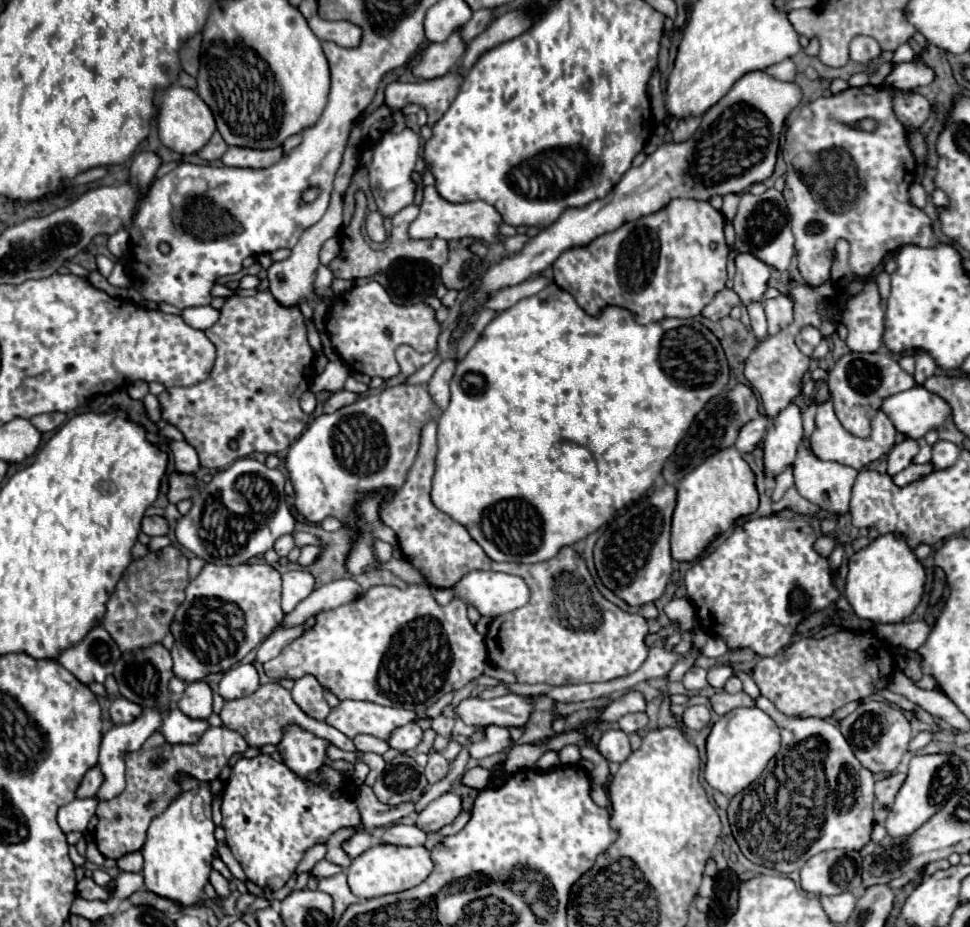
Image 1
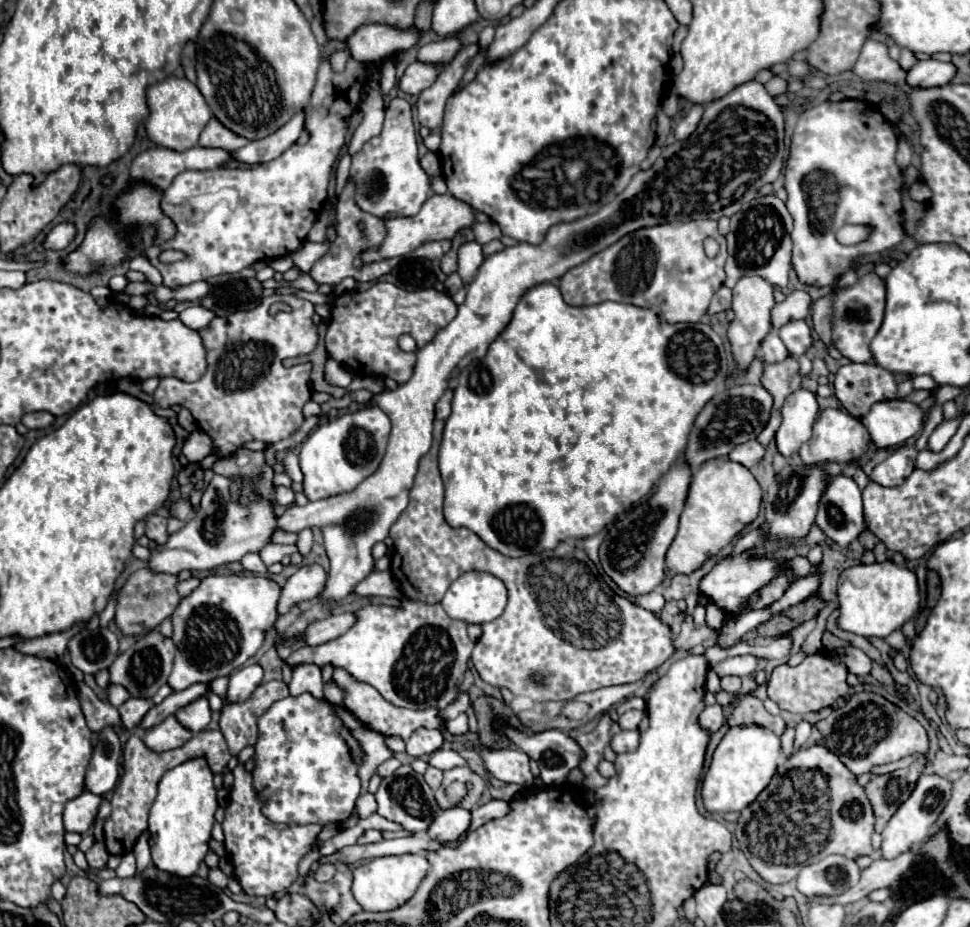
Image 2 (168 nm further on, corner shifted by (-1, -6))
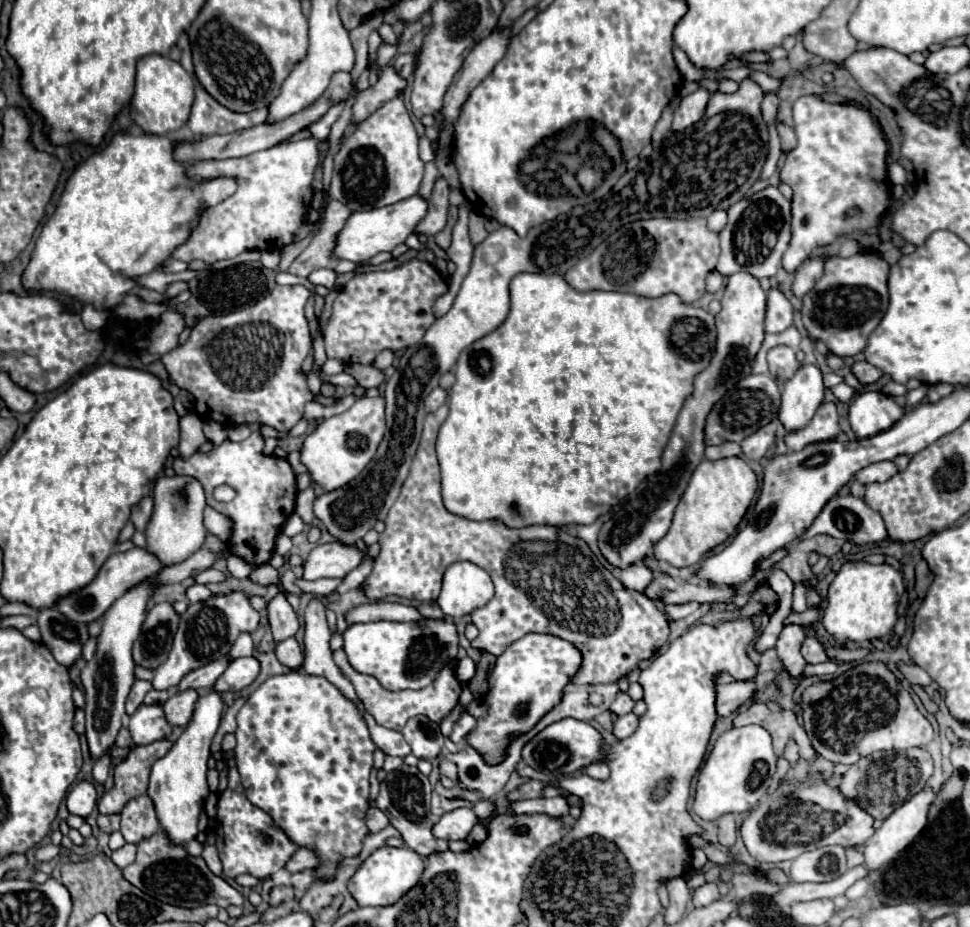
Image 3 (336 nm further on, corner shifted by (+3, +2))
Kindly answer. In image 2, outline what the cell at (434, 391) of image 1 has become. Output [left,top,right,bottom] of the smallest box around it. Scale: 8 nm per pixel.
[435,389,453,419]

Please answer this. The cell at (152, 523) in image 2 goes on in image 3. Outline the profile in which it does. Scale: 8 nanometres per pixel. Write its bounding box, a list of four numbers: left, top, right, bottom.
[131,497,153,531]

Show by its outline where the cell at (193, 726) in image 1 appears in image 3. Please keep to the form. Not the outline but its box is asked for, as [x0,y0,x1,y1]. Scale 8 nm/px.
[127,705,173,745]

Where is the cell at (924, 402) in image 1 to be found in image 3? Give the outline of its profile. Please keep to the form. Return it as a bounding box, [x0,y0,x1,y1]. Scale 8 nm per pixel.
[851,391,905,439]

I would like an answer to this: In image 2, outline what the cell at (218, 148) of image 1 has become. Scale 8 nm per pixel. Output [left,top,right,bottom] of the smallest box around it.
[199,117,247,151]

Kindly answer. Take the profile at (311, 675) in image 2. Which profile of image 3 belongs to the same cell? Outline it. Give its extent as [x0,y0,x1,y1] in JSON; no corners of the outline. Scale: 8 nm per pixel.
[275,637,305,671]

